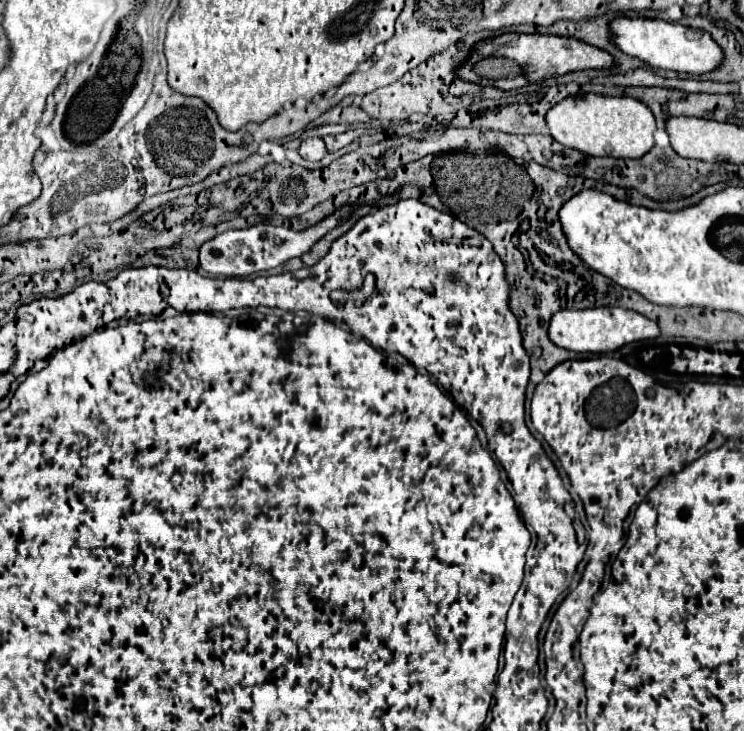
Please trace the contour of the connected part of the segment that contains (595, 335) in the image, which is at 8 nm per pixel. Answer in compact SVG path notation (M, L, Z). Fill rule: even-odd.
M594 307L582 311L558 311L550 321L550 339L568 351L576 353L608 353L616 351L626 343L654 339L660 335L658 323L622 307Z

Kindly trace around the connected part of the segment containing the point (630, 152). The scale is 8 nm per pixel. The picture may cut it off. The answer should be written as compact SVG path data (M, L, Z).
M592 93L566 97L548 111L546 121L550 135L558 143L592 157L610 155L616 159L636 159L654 147L654 115L646 105L632 97L604 97Z

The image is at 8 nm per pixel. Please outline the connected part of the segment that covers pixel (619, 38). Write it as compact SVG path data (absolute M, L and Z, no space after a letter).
M618 17L612 21L612 43L626 55L638 57L650 67L676 71L676 73L690 73L690 75L702 75L714 71L718 65L722 65L722 47L710 37L710 33L702 29L692 29L680 23L662 21L662 19L630 19L630 17Z

